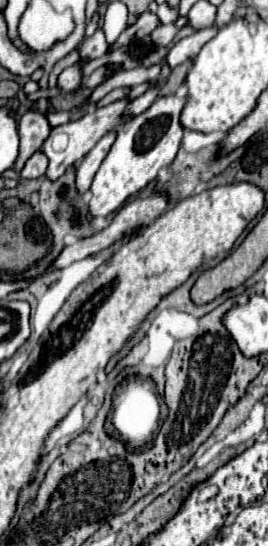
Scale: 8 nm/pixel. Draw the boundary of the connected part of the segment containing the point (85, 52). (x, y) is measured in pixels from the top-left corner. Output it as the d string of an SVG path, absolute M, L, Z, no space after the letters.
M97 29L91 37L85 37L83 43L79 45L79 53L83 59L97 59L103 57L107 53L107 41L105 41L105 33L101 29Z

